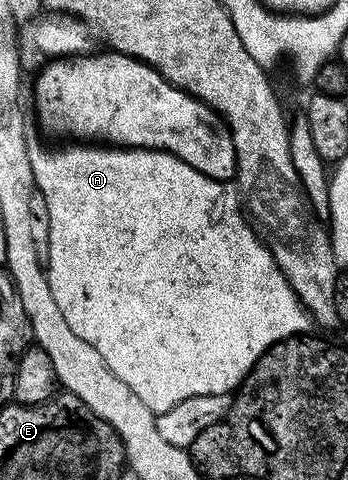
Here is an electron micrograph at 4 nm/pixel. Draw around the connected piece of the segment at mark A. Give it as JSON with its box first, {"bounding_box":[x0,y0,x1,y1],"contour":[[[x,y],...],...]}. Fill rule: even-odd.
{"bounding_box":[29,143,302,415],"contour":[[[77,143],[77,144],[74,144],[74,145],[77,145],[77,146],[75,146],[75,147],[74,147],[74,149],[36,149],[36,147],[33,147],[33,148],[30,148],[30,150],[29,150],[29,162],[30,162],[30,163],[31,163],[31,171],[32,171],[32,172],[33,172],[33,178],[34,178],[34,179],[35,179],[35,183],[36,183],[36,184],[37,184],[37,190],[38,190],[38,191],[39,191],[39,192],[40,192],[40,193],[41,193],[41,195],[42,195],[42,197],[43,197],[43,199],[44,199],[44,200],[45,200],[45,207],[46,207],[46,209],[47,209],[47,215],[48,215],[48,216],[49,216],[49,252],[48,252],[48,254],[47,254],[47,268],[48,268],[48,271],[49,271],[49,282],[50,282],[50,283],[51,283],[51,295],[55,295],[55,303],[59,303],[59,311],[63,311],[63,319],[67,319],[67,323],[68,323],[68,325],[70,325],[70,326],[71,326],[71,331],[75,331],[75,335],[79,335],[79,339],[83,339],[83,340],[84,340],[84,341],[86,341],[86,342],[87,342],[87,343],[91,343],[91,347],[95,347],[95,351],[99,351],[99,355],[103,355],[103,359],[104,359],[104,360],[105,360],[105,362],[106,362],[106,363],[107,363],[107,367],[111,367],[111,371],[112,371],[112,372],[113,372],[113,373],[114,373],[114,374],[115,374],[115,375],[119,375],[119,379],[123,379],[123,383],[127,383],[127,387],[131,387],[131,391],[135,391],[135,395],[139,395],[139,399],[143,399],[143,403],[147,403],[147,407],[148,407],[148,408],[149,408],[149,409],[150,409],[150,411],[152,411],[152,412],[153,412],[153,414],[154,414],[154,415],[156,415],[156,414],[158,414],[158,413],[162,413],[162,412],[163,412],[163,411],[167,411],[167,410],[168,410],[168,409],[170,409],[170,408],[171,408],[171,407],[175,407],[175,406],[176,406],[176,404],[177,404],[177,403],[183,403],[183,399],[191,399],[191,395],[229,395],[229,394],[232,394],[232,393],[233,393],[233,392],[234,392],[234,390],[236,390],[236,389],[237,389],[237,388],[238,388],[238,386],[240,386],[240,385],[241,385],[241,384],[242,384],[242,382],[244,382],[244,380],[245,380],[245,378],[246,378],[246,377],[248,377],[248,376],[249,376],[249,373],[250,373],[250,372],[251,372],[251,370],[252,370],[252,369],[253,369],[253,366],[254,366],[254,365],[256,365],[256,363],[257,363],[257,361],[258,361],[258,360],[259,360],[259,358],[261,358],[261,357],[262,357],[262,355],[264,355],[264,353],[266,353],[266,352],[267,352],[267,350],[269,350],[269,348],[270,348],[270,347],[271,347],[271,346],[273,346],[273,345],[274,345],[274,344],[275,344],[275,343],[279,343],[279,342],[280,342],[280,341],[282,341],[282,340],[283,340],[283,338],[286,338],[286,337],[296,337],[296,336],[298,336],[298,334],[300,334],[300,333],[301,333],[301,332],[302,332],[302,329],[301,329],[301,321],[300,321],[300,319],[299,319],[299,318],[297,318],[297,313],[298,313],[298,310],[297,310],[297,309],[296,309],[296,308],[294,308],[294,309],[295,309],[295,310],[293,310],[293,309],[289,309],[289,310],[287,310],[287,311],[286,311],[286,313],[285,313],[285,318],[283,318],[283,319],[282,319],[282,321],[281,321],[281,322],[279,322],[279,323],[278,323],[278,325],[277,325],[277,317],[276,317],[276,315],[275,315],[275,314],[273,314],[273,312],[275,312],[275,311],[276,311],[276,309],[277,309],[277,305],[281,305],[281,304],[283,304],[283,303],[284,303],[284,301],[285,301],[285,293],[286,293],[286,297],[287,297],[287,290],[288,290],[288,289],[289,289],[289,281],[288,281],[288,280],[287,280],[287,279],[286,279],[286,278],[285,278],[285,276],[284,276],[284,275],[283,275],[283,271],[279,271],[279,267],[278,267],[278,266],[277,266],[277,264],[276,264],[276,263],[275,263],[275,259],[274,259],[274,258],[273,258],[273,256],[272,256],[272,255],[271,255],[271,251],[270,251],[270,250],[269,250],[269,249],[268,249],[268,247],[266,247],[266,246],[265,246],[265,244],[264,244],[264,243],[263,243],[263,242],[262,242],[262,241],[261,241],[261,239],[260,239],[260,237],[258,237],[258,236],[257,236],[257,234],[256,234],[256,232],[255,232],[255,230],[254,230],[254,228],[253,228],[253,226],[252,226],[252,224],[250,224],[250,222],[249,222],[249,221],[248,221],[248,220],[247,220],[247,217],[246,217],[246,214],[245,214],[245,213],[244,213],[244,212],[243,212],[243,205],[242,205],[242,202],[241,202],[241,201],[240,201],[240,200],[239,200],[239,193],[238,193],[238,190],[237,190],[237,189],[236,189],[236,188],[234,188],[234,186],[233,186],[233,185],[232,185],[232,184],[229,184],[229,183],[226,183],[226,182],[224,182],[224,181],[216,181],[216,180],[215,180],[215,179],[211,179],[211,178],[210,178],[210,177],[208,177],[208,176],[207,176],[207,175],[203,175],[203,174],[202,174],[202,173],[200,173],[200,172],[199,172],[199,171],[195,171],[195,167],[191,167],[191,166],[190,166],[190,165],[188,165],[188,164],[187,164],[187,163],[183,163],[183,159],[179,159],[179,158],[178,158],[178,157],[176,157],[176,156],[175,156],[175,155],[171,155],[171,154],[170,154],[170,153],[163,153],[163,152],[161,152],[161,150],[159,150],[159,149],[126,149],[126,148],[124,148],[124,147],[102,147],[102,146],[101,146],[101,145],[100,145],[100,144],[97,144],[97,143]],[[116,297],[133,297],[133,317],[132,317],[132,315],[131,315],[131,314],[129,314],[129,313],[125,313],[125,309],[124,309],[124,307],[123,307],[123,306],[121,306],[121,305],[116,305],[116,303],[115,303],[115,302],[113,302],[113,300],[115,300],[115,299],[116,299]]]}

